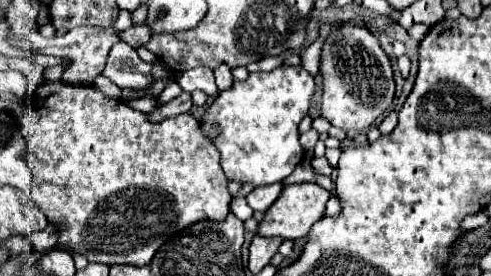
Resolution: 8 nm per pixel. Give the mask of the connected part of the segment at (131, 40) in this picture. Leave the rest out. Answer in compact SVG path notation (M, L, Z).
M140 24L140 26L134 26L134 28L121 31L118 36L120 36L122 42L126 42L134 50L138 50L140 46L144 46L150 40L150 28L146 24Z

